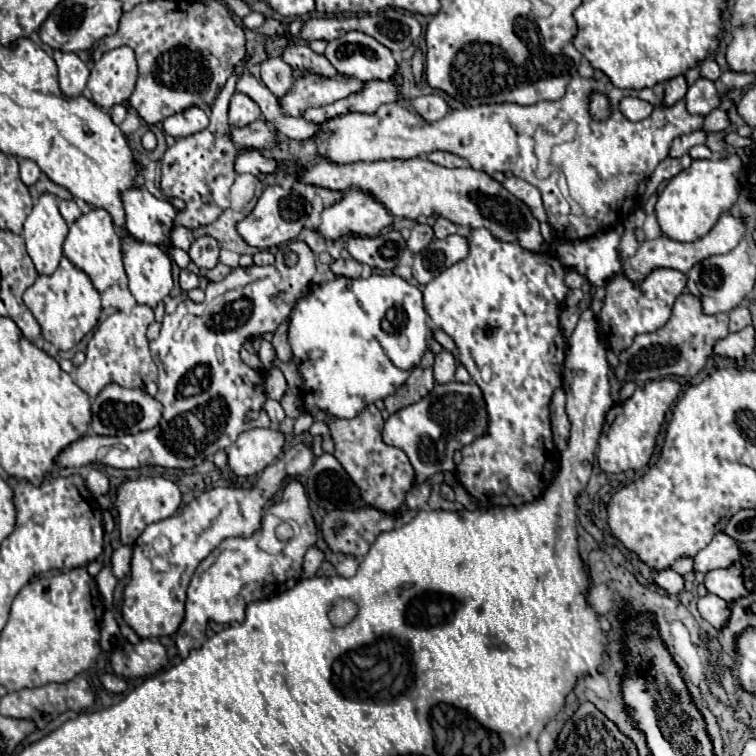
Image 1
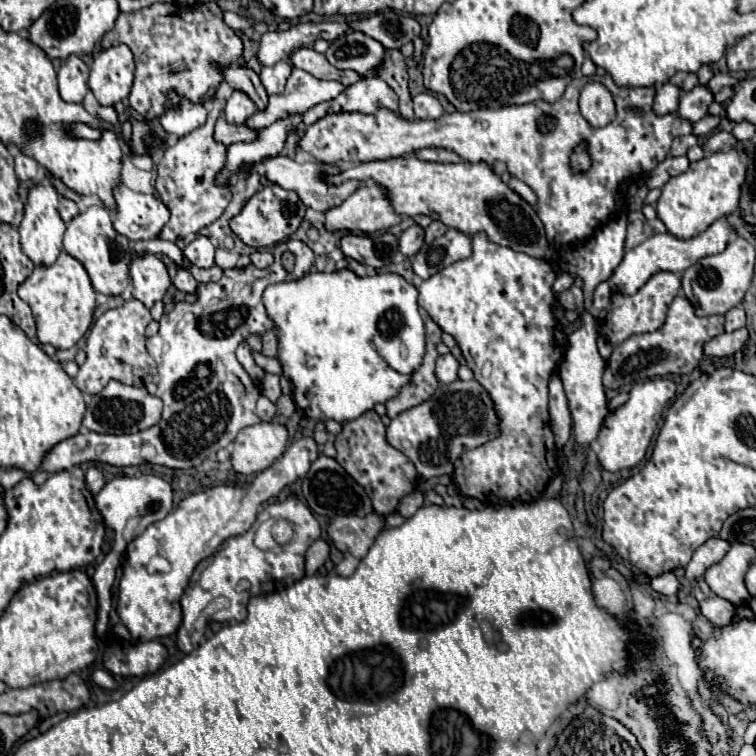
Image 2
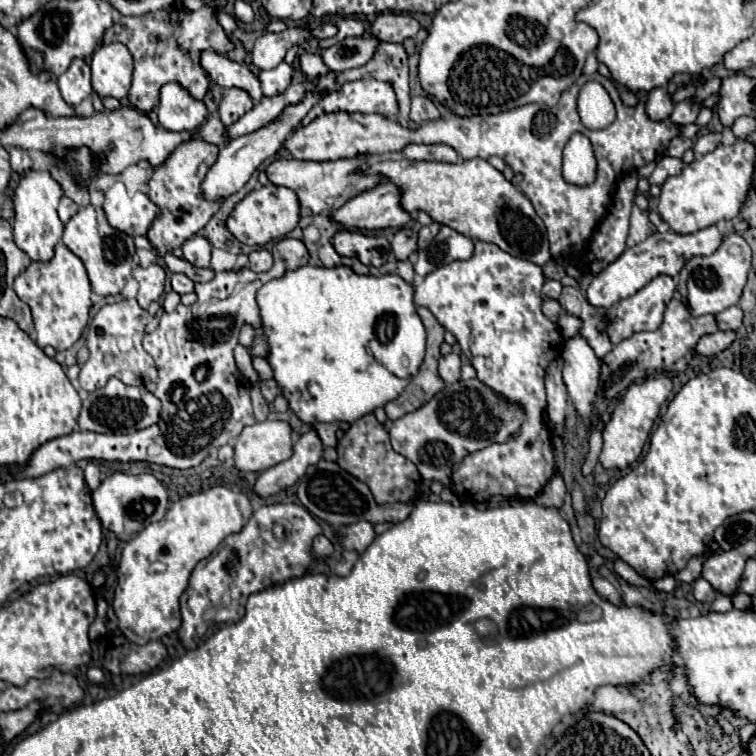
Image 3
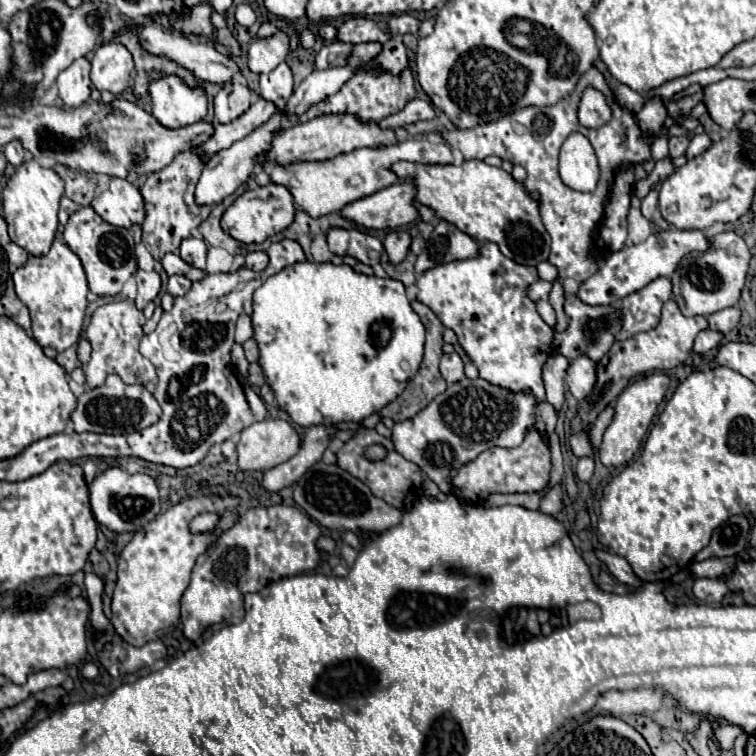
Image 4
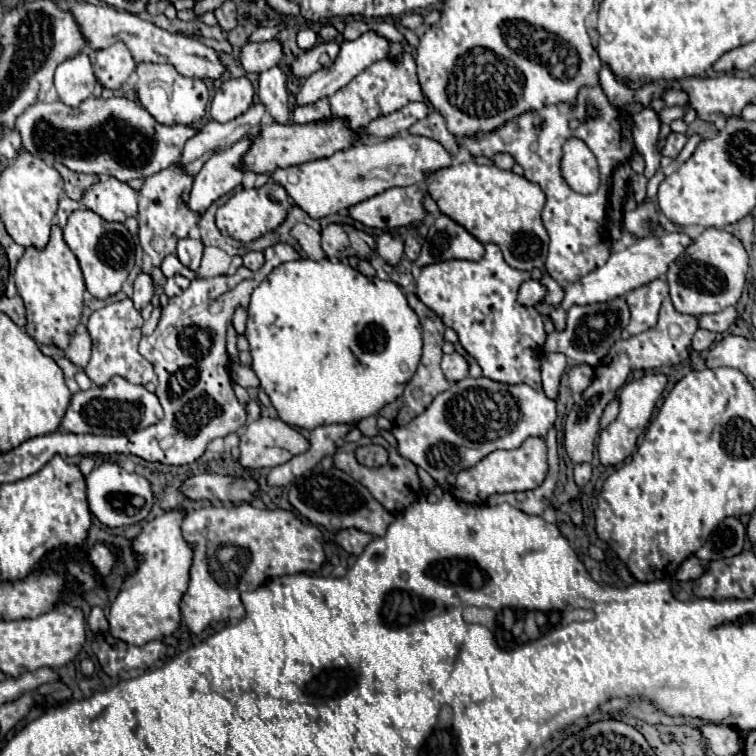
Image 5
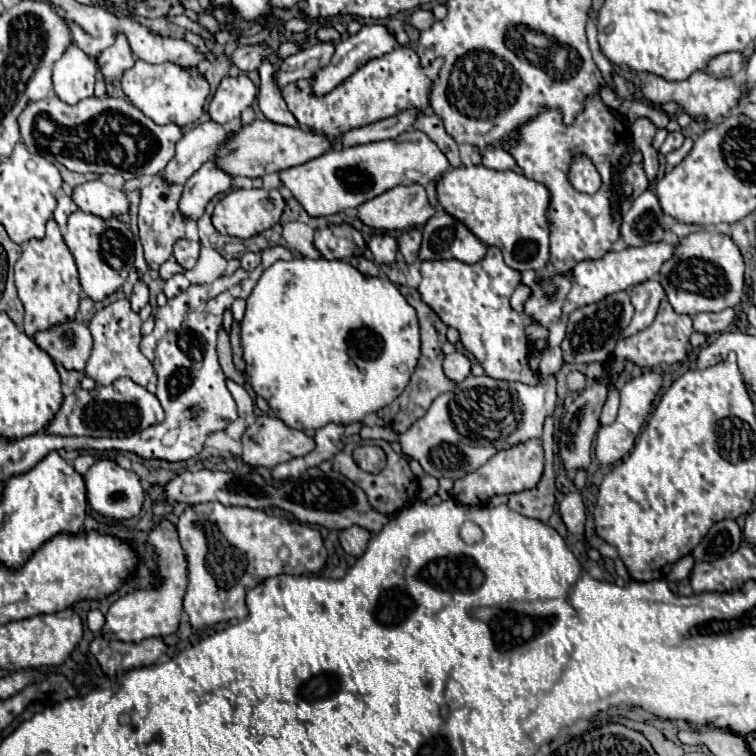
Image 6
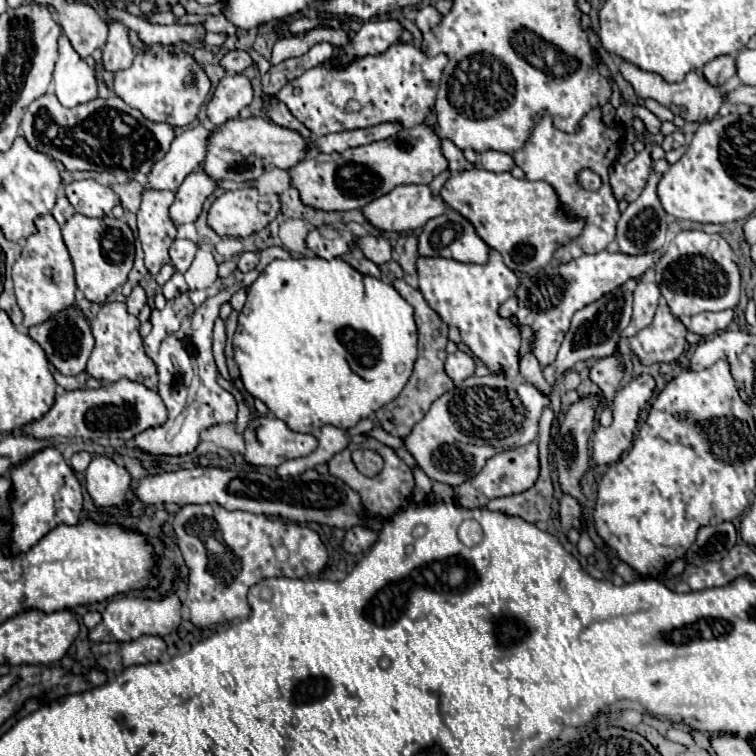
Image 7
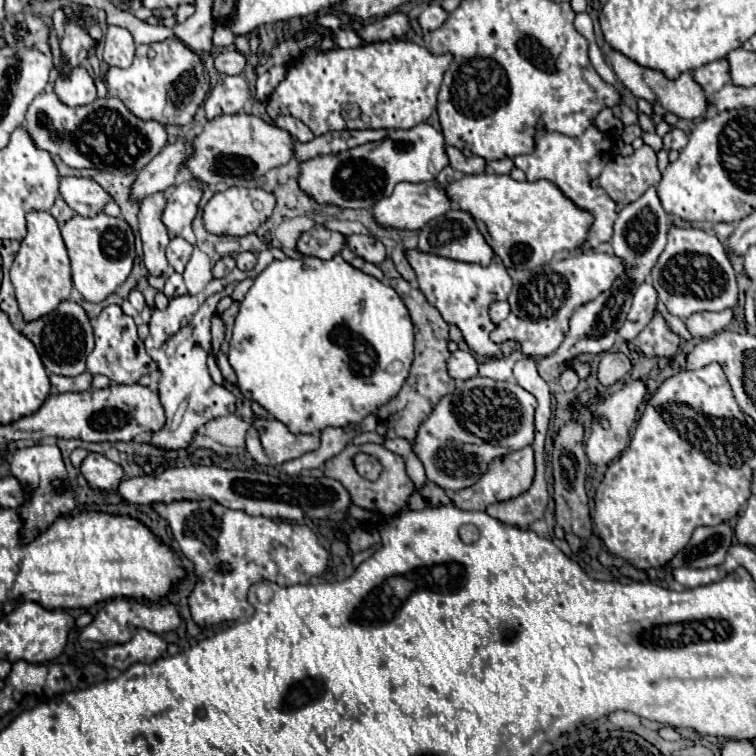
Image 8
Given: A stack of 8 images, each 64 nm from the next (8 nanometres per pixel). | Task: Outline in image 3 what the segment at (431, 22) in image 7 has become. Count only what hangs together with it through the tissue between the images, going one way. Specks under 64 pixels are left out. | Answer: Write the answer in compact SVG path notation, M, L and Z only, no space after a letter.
M392 12L378 14L368 24L368 32L372 36L376 36L380 42L392 42L392 44L402 44L406 38L416 36L418 30L420 30L420 24L412 16L392 14Z

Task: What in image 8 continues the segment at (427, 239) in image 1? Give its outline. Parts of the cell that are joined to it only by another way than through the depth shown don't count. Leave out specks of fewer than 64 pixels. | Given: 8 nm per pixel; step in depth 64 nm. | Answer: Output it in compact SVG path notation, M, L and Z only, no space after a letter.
M362 234L360 236L348 236L346 244L358 256L362 256L366 262L380 264L386 258L386 246L378 238L374 238L374 236L362 236Z

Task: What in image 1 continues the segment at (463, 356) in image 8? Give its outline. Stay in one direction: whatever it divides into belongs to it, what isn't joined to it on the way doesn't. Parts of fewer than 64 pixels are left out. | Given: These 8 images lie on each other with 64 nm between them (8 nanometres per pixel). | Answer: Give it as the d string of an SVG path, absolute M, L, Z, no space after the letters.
M442 350L440 354L436 354L436 360L434 360L434 380L438 384L452 382L454 370L456 370L456 360L454 360L454 356L450 352Z

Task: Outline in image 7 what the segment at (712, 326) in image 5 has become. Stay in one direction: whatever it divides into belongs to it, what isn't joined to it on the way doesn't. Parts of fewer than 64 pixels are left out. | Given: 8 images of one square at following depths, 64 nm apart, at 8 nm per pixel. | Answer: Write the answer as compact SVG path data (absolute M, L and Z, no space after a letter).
M722 310L722 312L702 312L690 318L688 330L700 336L710 336L720 330L726 330L728 324L732 322L732 310Z

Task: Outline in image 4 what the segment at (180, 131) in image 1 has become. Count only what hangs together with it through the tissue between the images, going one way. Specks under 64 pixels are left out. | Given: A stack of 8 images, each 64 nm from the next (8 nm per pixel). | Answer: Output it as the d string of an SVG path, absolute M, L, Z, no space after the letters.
M166 76L150 84L152 116L166 128L182 128L206 118L206 94L186 86L178 76Z

